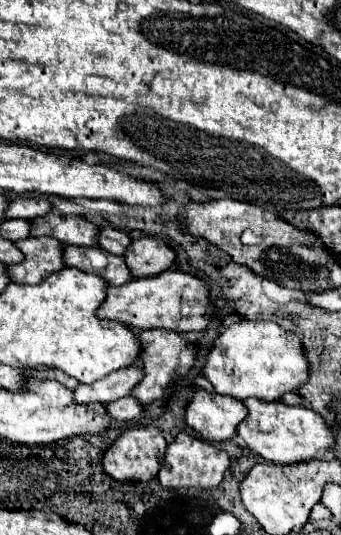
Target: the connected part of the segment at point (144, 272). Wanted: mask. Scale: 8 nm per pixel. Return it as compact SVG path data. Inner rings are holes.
M146 236L130 242L124 252L124 260L134 278L148 278L168 270L174 264L176 254L166 242Z

